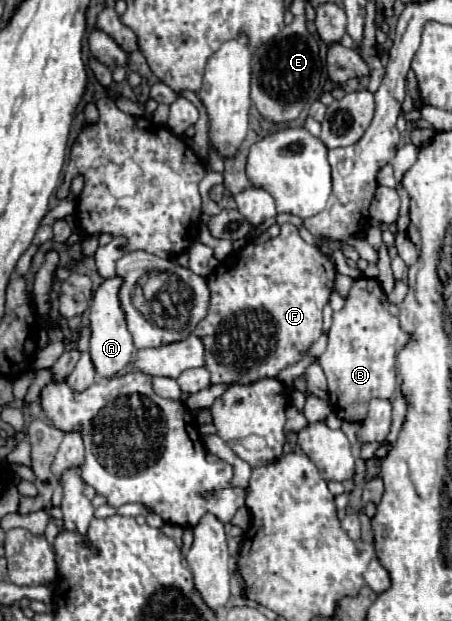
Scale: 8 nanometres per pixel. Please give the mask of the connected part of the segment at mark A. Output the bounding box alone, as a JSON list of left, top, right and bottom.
[89,277,135,379]

